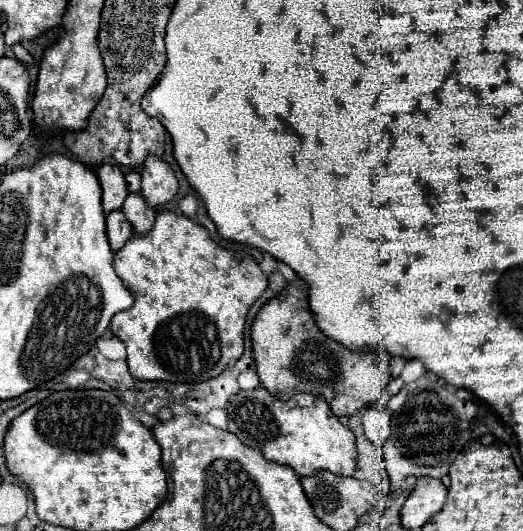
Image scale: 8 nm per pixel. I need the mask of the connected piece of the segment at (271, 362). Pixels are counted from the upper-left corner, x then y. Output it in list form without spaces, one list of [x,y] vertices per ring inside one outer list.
[[[295,279],[257,313],[251,327],[251,343],[259,381],[281,401],[289,401],[297,393],[313,393],[323,397],[337,417],[351,417],[373,405],[387,387],[387,357],[381,351],[351,351],[323,335],[313,321],[307,295],[309,285],[303,279]]]

